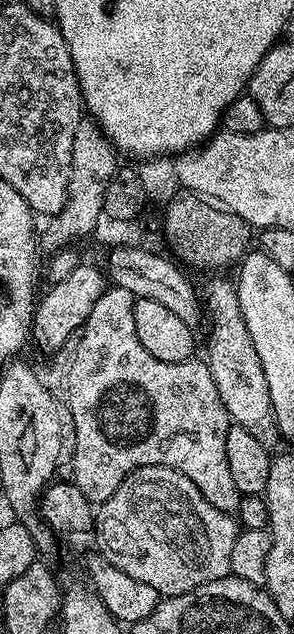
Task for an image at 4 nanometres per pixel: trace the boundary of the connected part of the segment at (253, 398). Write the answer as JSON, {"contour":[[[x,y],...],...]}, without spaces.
{"contour":[[[213,276],[203,286],[203,302],[213,311],[208,311],[209,343],[205,346],[204,361],[211,372],[211,380],[215,380],[215,388],[219,388],[219,400],[223,400],[223,408],[227,408],[232,425],[247,428],[255,440],[266,444],[278,441],[277,421],[273,415],[271,392],[267,392],[267,376],[263,376],[263,364],[259,364],[259,352],[255,352],[255,343],[247,332],[247,324],[239,308],[239,296],[236,285],[225,276]]]}

